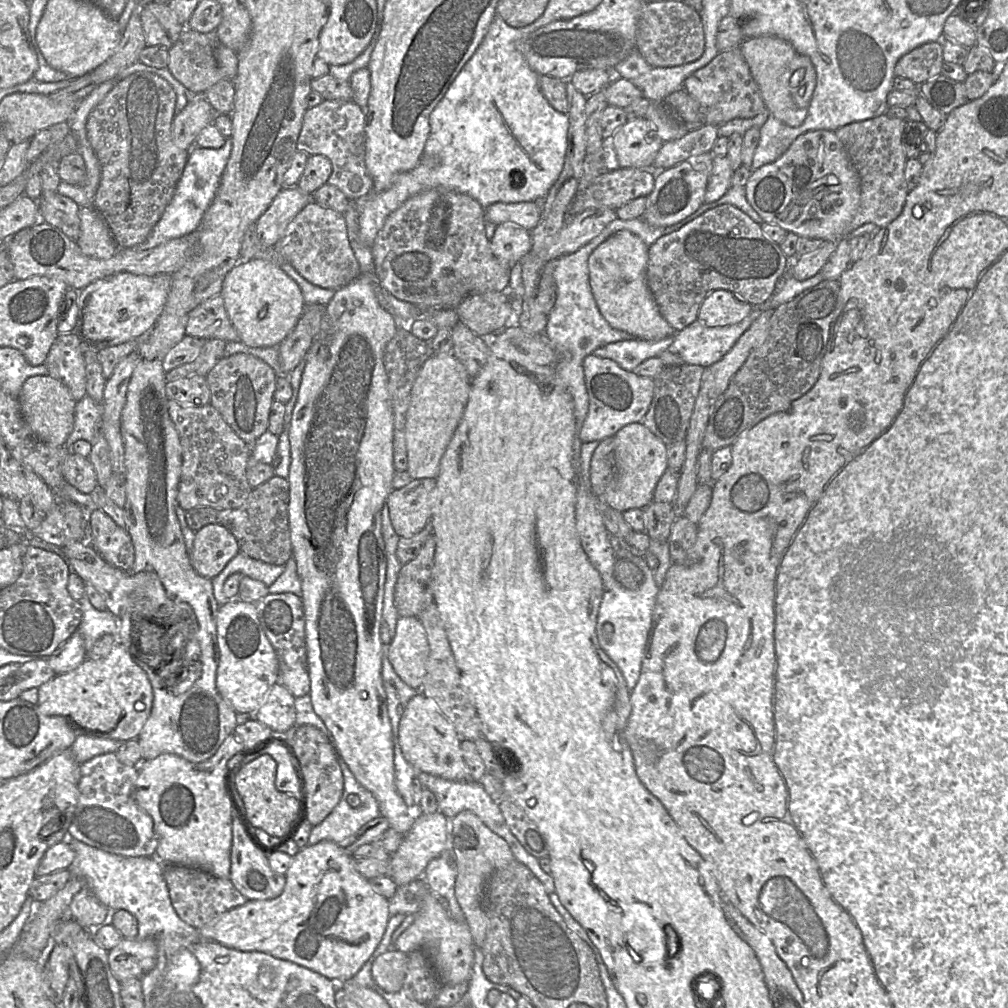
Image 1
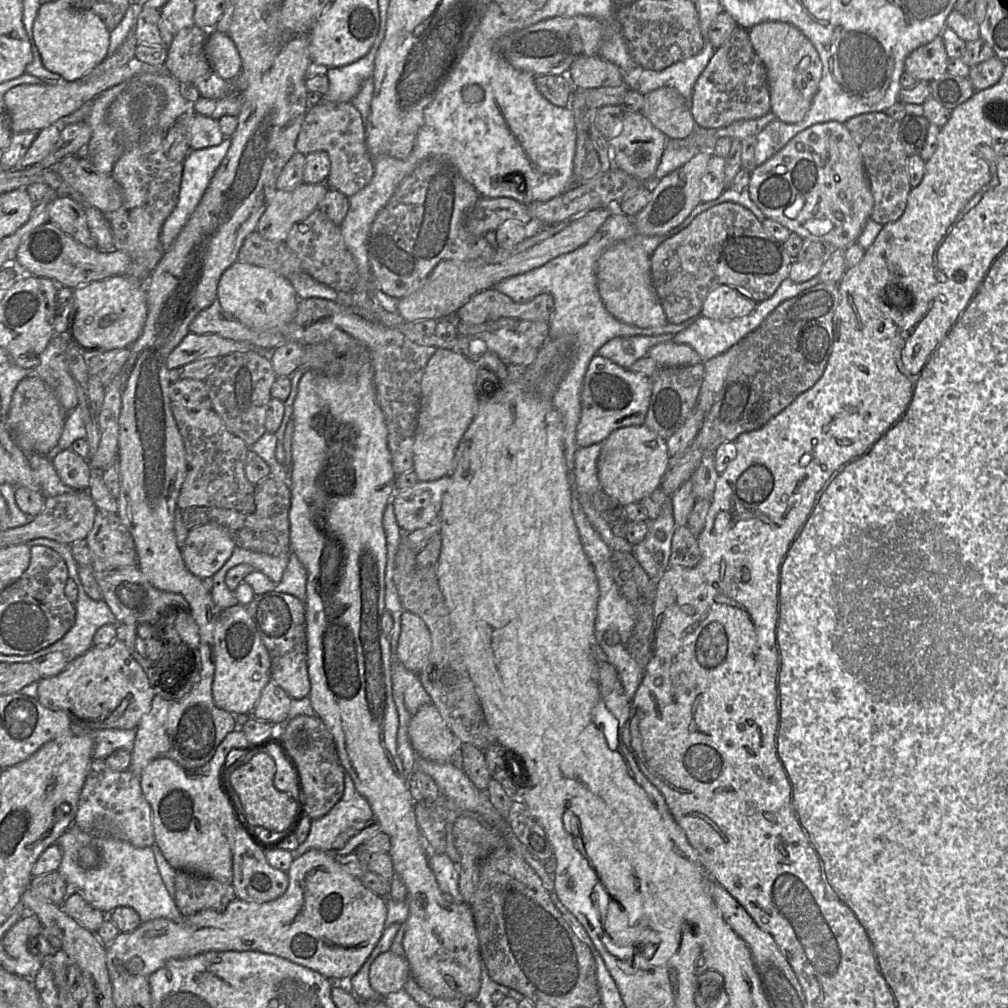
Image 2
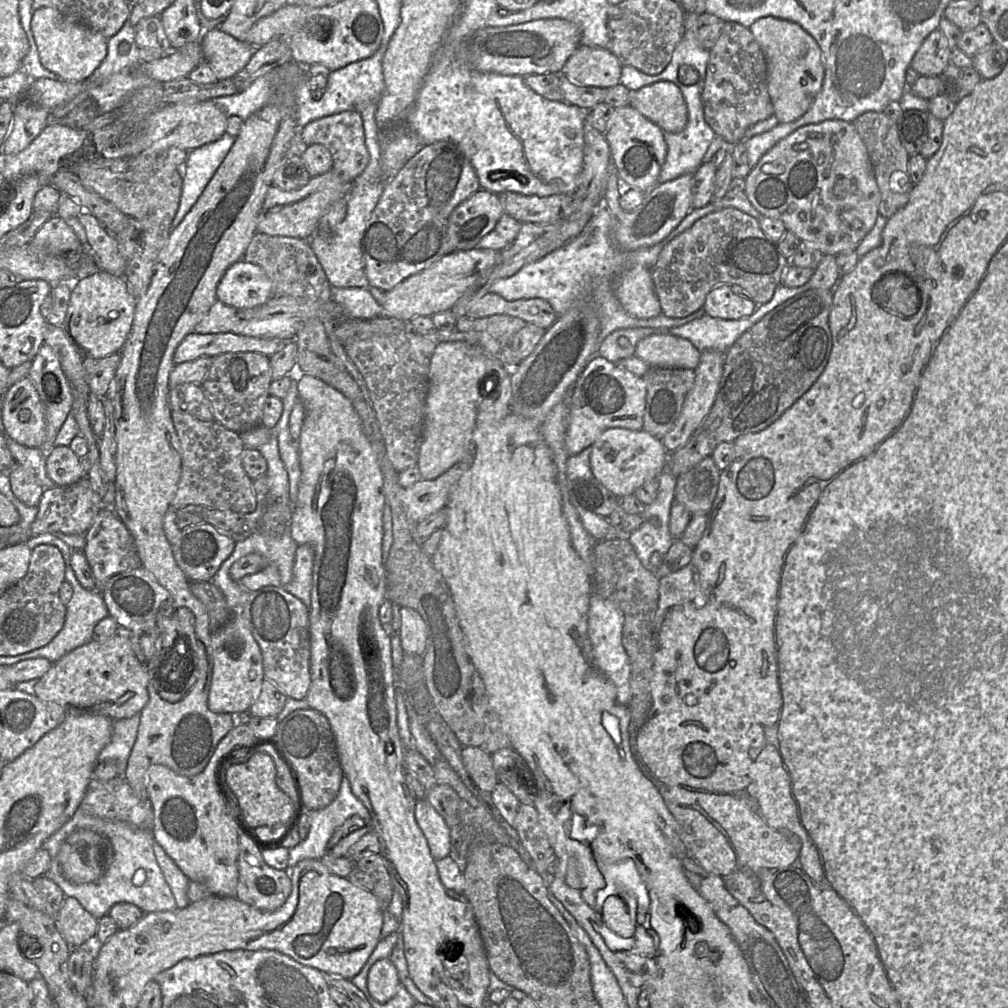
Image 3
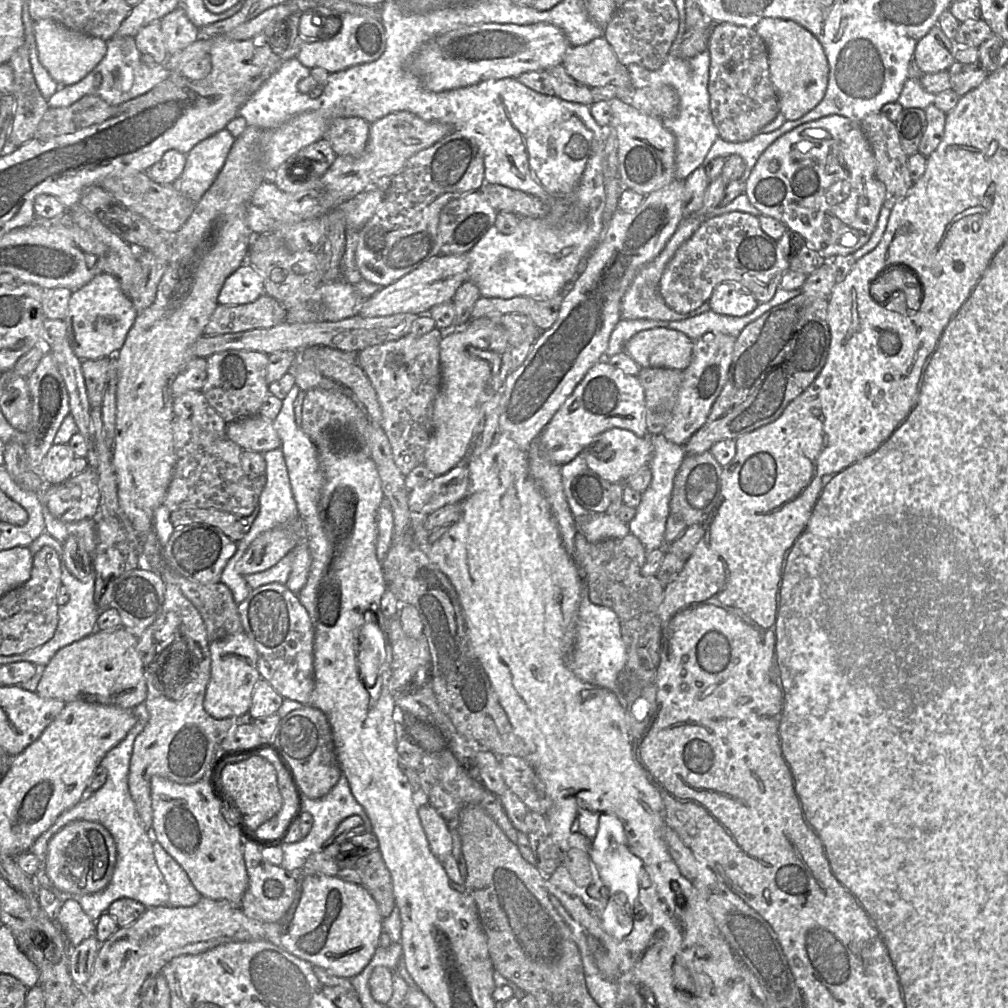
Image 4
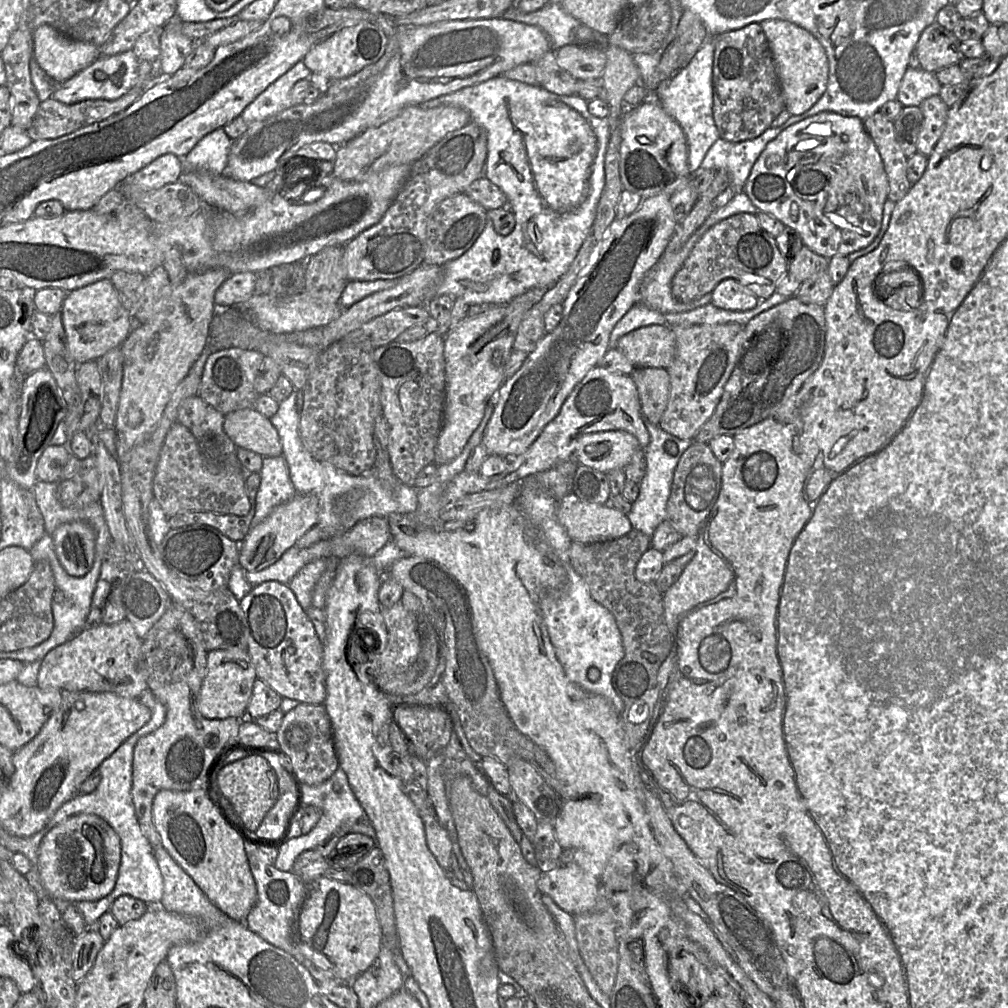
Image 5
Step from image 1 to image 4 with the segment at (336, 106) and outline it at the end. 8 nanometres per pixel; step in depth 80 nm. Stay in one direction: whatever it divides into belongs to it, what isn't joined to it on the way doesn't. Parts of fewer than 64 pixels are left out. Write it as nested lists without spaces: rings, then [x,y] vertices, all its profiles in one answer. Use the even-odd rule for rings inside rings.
[[[356,116],[331,120],[324,139],[337,156],[359,158],[366,148],[370,123]]]

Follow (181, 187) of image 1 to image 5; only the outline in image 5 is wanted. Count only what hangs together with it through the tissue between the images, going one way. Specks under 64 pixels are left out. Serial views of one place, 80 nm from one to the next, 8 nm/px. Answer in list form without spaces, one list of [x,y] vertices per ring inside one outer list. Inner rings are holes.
[[[218,128],[203,137],[183,158],[184,171],[201,171],[211,175],[225,175],[233,140]]]

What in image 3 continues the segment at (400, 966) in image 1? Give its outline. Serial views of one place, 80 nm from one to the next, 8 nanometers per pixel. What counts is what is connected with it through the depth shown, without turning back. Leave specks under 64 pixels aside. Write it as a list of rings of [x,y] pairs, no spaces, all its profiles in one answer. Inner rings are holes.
[[[390,958],[378,960],[369,970],[368,991],[381,1004],[396,996],[400,983],[397,969]]]

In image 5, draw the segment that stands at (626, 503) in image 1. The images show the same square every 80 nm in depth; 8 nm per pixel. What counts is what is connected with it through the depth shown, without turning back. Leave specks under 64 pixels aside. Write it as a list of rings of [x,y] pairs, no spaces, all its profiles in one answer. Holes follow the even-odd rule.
[[[590,432],[577,439],[574,458],[579,465],[608,473],[616,468],[624,469],[638,451],[643,450],[637,438],[629,432]]]

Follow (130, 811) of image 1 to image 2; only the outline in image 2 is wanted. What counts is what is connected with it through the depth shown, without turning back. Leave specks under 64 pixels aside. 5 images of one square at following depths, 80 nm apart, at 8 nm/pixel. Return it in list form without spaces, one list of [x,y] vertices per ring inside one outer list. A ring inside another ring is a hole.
[[[93,759],[90,770],[82,787],[78,808],[73,823],[83,832],[99,837],[111,837],[113,839],[129,842],[137,848],[152,847],[155,843],[151,817],[151,807],[143,796],[140,787],[140,778],[130,770],[116,772],[105,764],[104,759]]]

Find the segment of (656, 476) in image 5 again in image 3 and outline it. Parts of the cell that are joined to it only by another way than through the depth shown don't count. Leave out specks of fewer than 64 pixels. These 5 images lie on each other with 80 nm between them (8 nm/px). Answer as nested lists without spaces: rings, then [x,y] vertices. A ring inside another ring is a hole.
[[[666,467],[658,477],[658,495],[653,503],[645,505],[642,514],[641,526],[630,533],[629,542],[642,565],[649,571],[654,572],[650,563],[653,552],[666,555],[674,542],[674,537],[669,530],[670,510],[675,500],[677,477]]]

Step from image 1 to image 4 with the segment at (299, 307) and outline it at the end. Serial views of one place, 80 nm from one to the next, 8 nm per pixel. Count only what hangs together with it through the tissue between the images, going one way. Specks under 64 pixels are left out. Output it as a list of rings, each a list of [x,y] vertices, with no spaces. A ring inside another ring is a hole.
[[[245,262],[225,280],[218,295],[218,304],[247,304],[264,293],[262,274],[253,265]]]

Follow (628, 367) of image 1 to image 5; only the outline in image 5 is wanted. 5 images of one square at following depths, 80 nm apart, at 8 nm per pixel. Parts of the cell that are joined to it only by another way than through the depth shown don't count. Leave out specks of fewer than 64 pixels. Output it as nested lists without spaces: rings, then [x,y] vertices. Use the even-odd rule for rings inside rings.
[[[642,302],[635,303],[617,322],[610,335],[610,348],[617,348],[618,340],[625,334],[650,325],[667,326],[664,314],[659,313]]]

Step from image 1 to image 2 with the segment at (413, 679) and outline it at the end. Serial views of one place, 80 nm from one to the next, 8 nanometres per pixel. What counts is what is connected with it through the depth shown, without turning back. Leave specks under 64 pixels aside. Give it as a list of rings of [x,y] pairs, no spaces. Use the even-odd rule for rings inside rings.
[[[404,610],[401,614],[396,658],[406,669],[419,674],[425,667],[430,652],[431,637],[425,622],[414,613]]]

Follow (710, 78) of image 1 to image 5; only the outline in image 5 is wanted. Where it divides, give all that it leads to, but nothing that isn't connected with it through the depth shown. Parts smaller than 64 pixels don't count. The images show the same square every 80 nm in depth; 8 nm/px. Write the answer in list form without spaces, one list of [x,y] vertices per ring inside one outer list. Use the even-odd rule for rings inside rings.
[[[752,23],[716,36],[713,43],[713,117],[720,138],[730,142],[754,139],[771,128],[772,122],[785,110],[783,92],[765,33],[759,23]]]

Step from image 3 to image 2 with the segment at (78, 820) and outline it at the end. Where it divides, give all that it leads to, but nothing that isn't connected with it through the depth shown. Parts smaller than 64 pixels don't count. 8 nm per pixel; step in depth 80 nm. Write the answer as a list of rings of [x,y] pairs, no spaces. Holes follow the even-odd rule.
[[[72,824],[55,842],[62,851],[62,860],[57,872],[67,884],[66,897],[78,893],[89,905],[109,915],[117,907],[130,907],[140,917],[141,922],[158,918],[179,920],[183,916],[174,902],[176,870],[167,862],[159,847],[154,843],[152,847],[137,848],[129,842],[99,837],[83,832],[78,826]],[[83,846],[96,848],[100,854],[100,863],[92,869],[84,869],[78,863],[78,851]]]

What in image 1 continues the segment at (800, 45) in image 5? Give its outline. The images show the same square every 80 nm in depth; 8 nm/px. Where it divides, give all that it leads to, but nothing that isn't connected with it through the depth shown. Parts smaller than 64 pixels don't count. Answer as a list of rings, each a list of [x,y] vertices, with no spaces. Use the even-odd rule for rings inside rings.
[[[775,36],[745,38],[740,47],[768,112],[790,127],[802,125],[817,83],[811,59],[797,52],[788,41]]]

